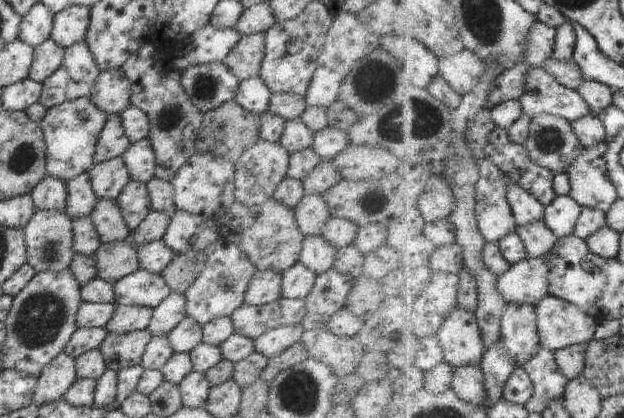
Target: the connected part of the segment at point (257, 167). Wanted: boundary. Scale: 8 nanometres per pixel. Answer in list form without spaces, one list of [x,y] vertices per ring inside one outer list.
[[[259,139],[248,148],[235,164],[235,198],[244,205],[260,205],[273,197],[277,185],[287,177],[289,166],[288,152],[280,143]]]

